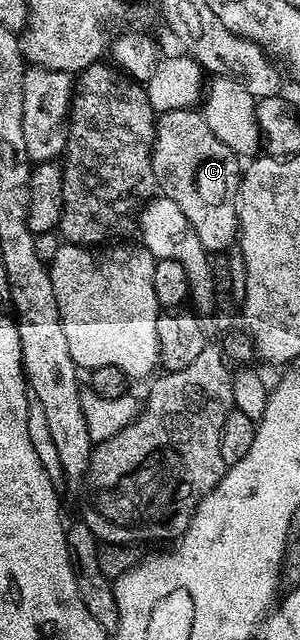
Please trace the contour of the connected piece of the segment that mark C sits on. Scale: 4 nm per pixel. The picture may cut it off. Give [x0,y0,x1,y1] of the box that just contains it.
[150,108,240,255]

